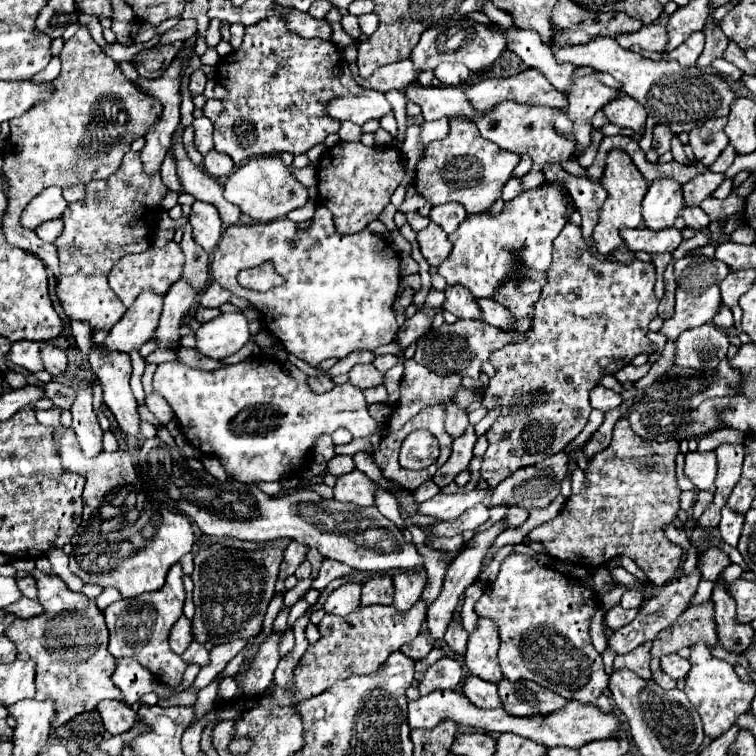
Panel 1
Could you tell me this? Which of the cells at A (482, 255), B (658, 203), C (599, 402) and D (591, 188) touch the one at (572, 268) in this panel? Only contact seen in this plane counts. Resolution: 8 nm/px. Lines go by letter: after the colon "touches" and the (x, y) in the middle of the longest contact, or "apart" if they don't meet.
A: touches (552, 245)
B: apart
C: touches (589, 396)
D: touches (581, 232)

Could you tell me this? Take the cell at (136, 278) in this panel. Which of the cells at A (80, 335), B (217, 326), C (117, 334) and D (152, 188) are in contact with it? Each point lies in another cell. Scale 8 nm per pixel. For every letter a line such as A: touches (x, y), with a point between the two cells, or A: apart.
A: apart
B: apart
C: touches (143, 291)
D: touches (112, 268)

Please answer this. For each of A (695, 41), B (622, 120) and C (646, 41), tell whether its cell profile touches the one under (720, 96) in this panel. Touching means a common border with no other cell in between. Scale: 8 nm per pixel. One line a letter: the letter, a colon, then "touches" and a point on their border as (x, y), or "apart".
A: touches (679, 63)
B: touches (636, 101)
C: touches (621, 45)

